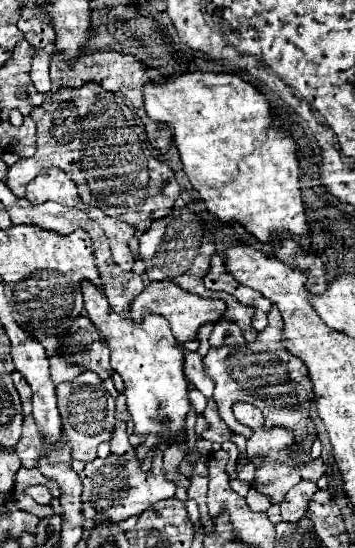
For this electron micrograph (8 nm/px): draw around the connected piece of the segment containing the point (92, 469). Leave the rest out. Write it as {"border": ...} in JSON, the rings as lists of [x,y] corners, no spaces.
{"border":[[[157,449],[151,471],[143,471],[139,467],[139,459],[123,459],[119,455],[109,455],[107,459],[96,458],[85,463],[85,469],[79,473],[79,479],[83,483],[83,495],[81,501],[93,503],[95,511],[101,513],[111,523],[125,521],[131,515],[141,515],[149,507],[153,507],[161,499],[171,499],[175,495],[175,485],[165,477],[165,471],[161,469],[163,455]]]}

